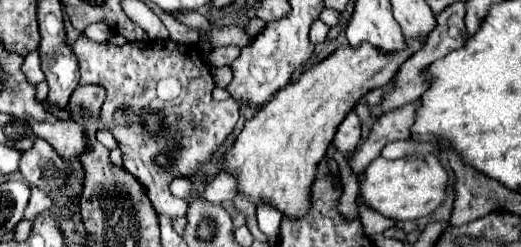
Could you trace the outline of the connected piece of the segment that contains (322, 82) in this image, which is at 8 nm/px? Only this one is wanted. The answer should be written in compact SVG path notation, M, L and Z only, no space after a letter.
M406 38L406 48L400 52L382 52L372 44L362 42L358 48L350 44L336 48L328 58L314 64L298 80L282 88L268 100L252 120L248 120L236 142L226 154L226 170L238 178L240 192L254 202L268 198L282 214L290 218L304 216L310 210L310 184L316 176L318 162L334 138L336 128L350 110L368 92L390 82L400 64L418 52L426 40Z

